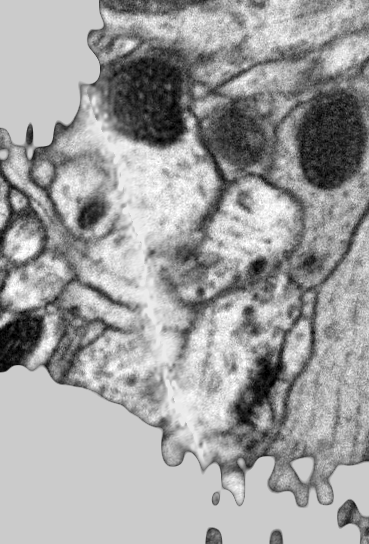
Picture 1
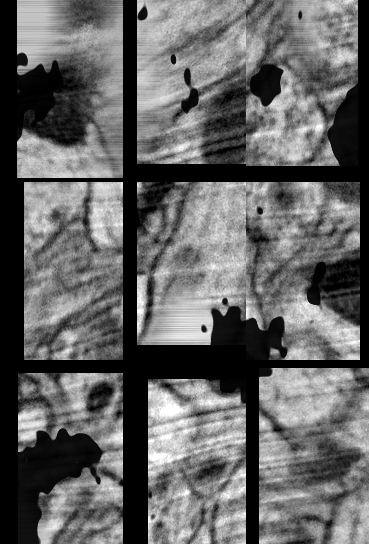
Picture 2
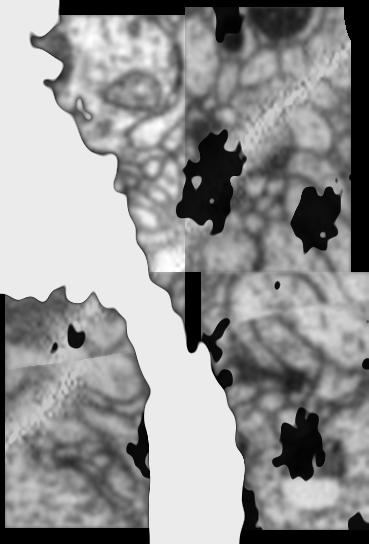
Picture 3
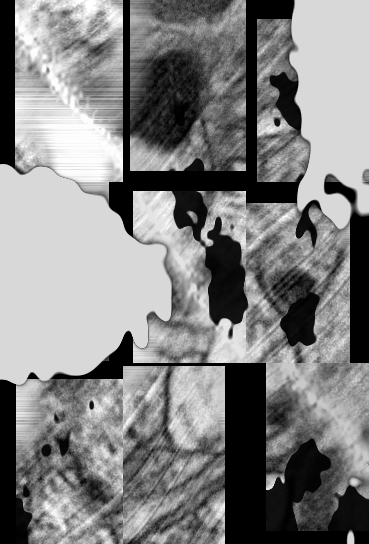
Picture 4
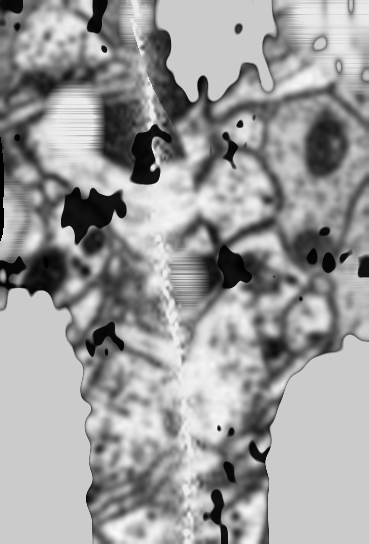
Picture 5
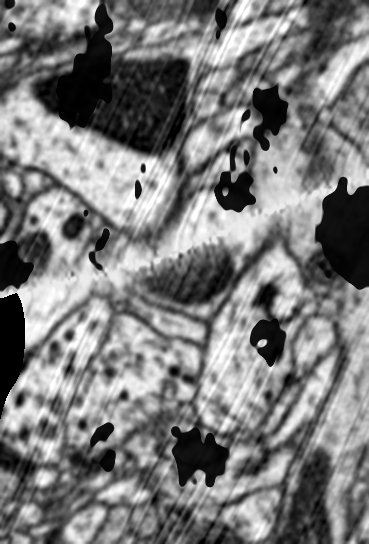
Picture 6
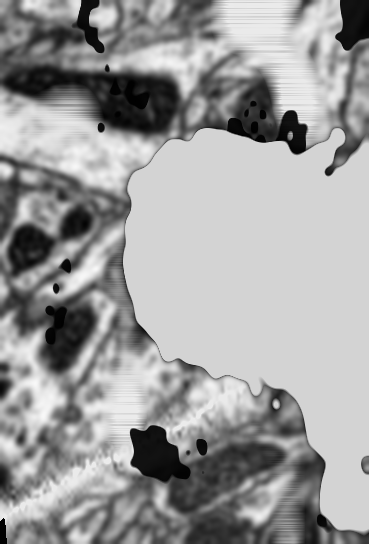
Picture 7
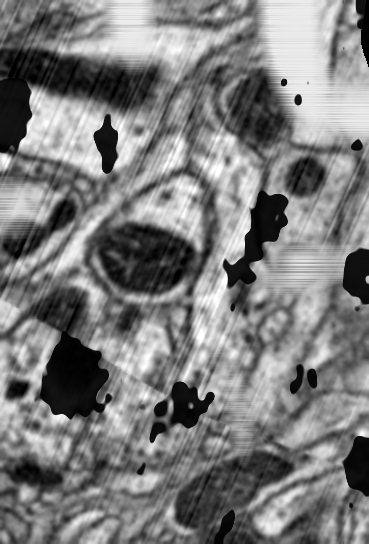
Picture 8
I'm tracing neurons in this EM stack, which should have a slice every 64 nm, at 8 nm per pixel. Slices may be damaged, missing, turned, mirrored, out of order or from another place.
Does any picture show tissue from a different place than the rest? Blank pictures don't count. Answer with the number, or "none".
3

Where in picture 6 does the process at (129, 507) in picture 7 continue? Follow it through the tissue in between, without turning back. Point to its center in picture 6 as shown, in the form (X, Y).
(116, 528)

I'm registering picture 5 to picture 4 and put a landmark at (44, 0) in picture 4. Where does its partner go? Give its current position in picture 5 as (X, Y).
(46, 30)

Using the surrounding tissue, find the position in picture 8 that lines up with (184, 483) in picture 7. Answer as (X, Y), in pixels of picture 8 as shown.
(192, 499)

